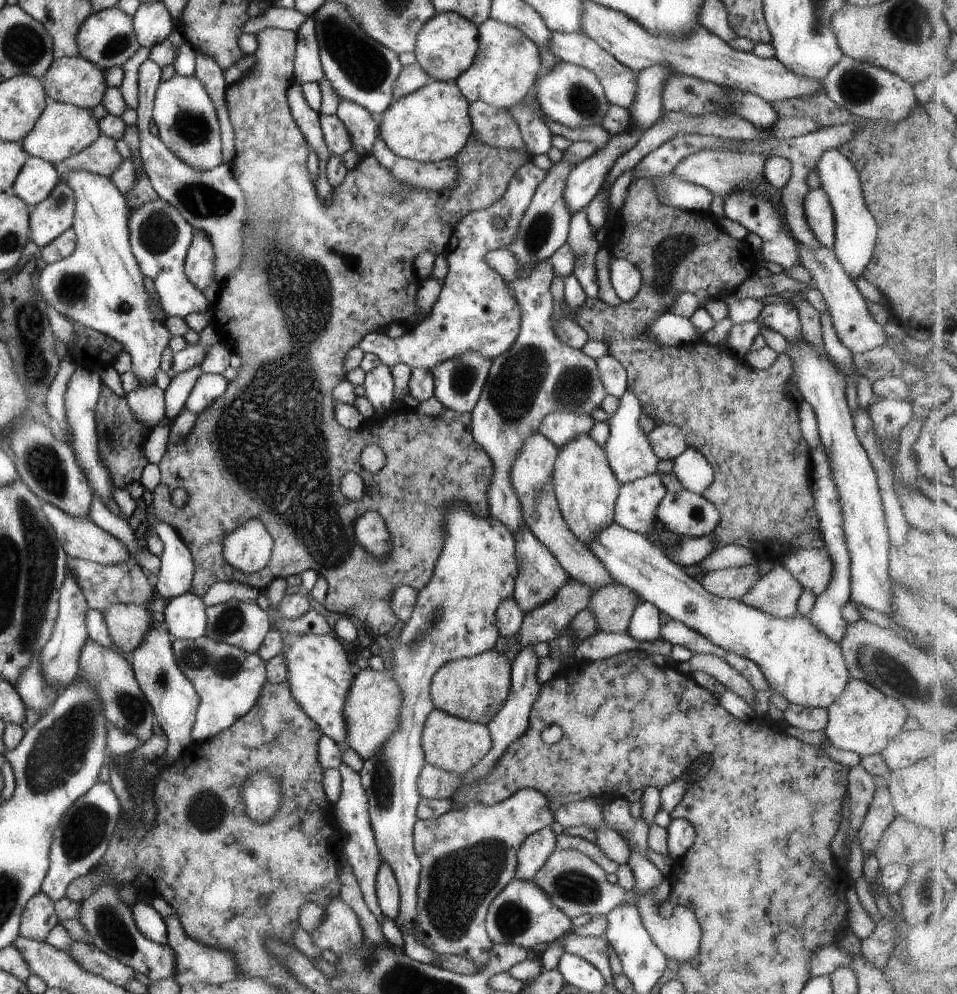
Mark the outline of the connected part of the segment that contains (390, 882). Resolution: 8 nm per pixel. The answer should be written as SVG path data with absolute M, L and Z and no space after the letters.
M380 860L379 869L374 879L375 895L379 909L389 919L398 916L399 892L392 869Z

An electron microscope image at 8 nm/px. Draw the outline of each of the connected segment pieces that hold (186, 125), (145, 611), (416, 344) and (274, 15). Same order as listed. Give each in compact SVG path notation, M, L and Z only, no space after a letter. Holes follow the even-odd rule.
M176 73L157 84L152 105L157 138L175 157L191 169L207 171L222 164L217 114L207 92L193 75Z
M124 603L110 605L102 611L102 616L112 644L125 653L135 651L148 629L160 621L156 619L159 614L150 607Z
M526 161L514 173L499 200L487 209L474 211L459 220L447 242L447 275L443 278L437 300L429 310L430 314L395 339L388 338L381 330L368 333L356 345L359 350L374 354L382 365L389 368L404 363L411 368L424 367L429 370L468 351L478 353L489 362L506 352L518 336L520 311L509 284L487 266L483 256L488 251L507 246L515 237L518 223L546 175L547 171ZM496 217L505 222L505 226L498 230L492 225Z
M271 4L257 17L250 17L242 27L242 32L257 35L265 28L298 32L298 29L309 23L310 16L303 15L294 9L273 7Z

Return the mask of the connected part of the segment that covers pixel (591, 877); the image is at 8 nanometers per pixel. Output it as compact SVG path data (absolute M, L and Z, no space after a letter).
M574 849L555 850L542 868L532 877L532 882L539 886L551 900L551 903L563 912L567 919L587 914L591 917L607 915L619 904L636 906L638 898L633 890L623 890L617 883L609 883L607 874L587 856Z

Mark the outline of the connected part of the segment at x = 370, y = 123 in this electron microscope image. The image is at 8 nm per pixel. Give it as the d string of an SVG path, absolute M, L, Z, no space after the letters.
M341 99L335 115L349 132L352 140L351 150L359 156L372 154L378 126L371 114L356 103Z

